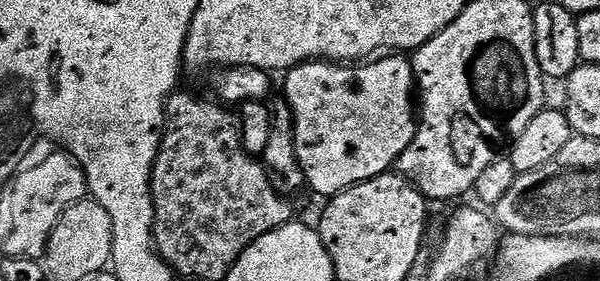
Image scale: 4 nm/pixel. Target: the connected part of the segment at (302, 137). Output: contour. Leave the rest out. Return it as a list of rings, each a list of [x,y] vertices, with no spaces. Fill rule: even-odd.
[[[387,53],[362,65],[308,61],[290,69],[285,99],[290,103],[291,115],[295,118],[297,161],[308,188],[311,186],[319,195],[334,197],[358,183],[388,174],[398,164],[401,153],[409,149],[417,130],[417,71],[410,58],[399,53]]]

